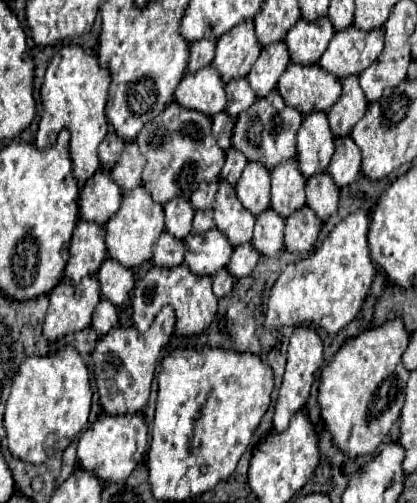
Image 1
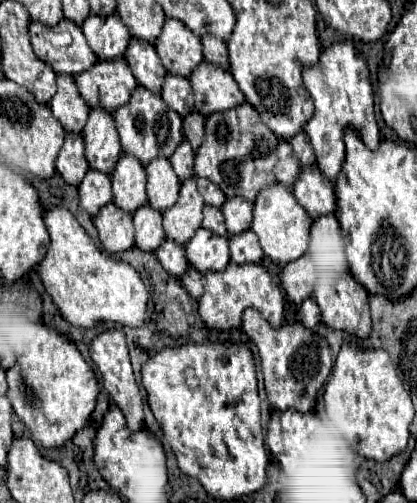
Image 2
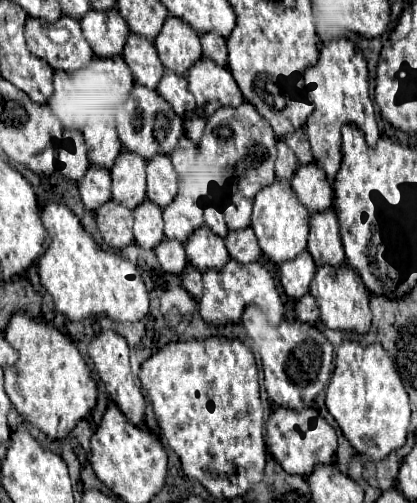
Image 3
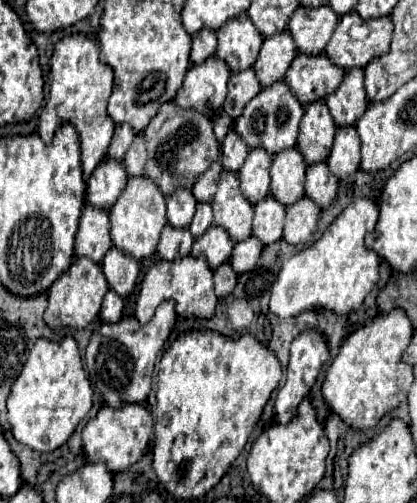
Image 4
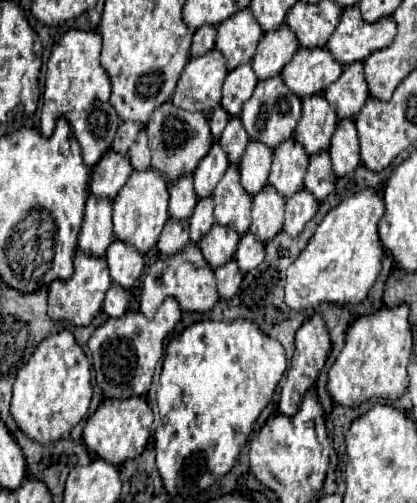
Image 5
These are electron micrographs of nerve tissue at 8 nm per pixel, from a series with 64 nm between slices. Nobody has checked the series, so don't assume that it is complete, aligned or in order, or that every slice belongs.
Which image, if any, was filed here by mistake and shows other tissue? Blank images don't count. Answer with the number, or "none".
none

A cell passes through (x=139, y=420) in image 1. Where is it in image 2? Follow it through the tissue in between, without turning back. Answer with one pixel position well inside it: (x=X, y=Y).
(x=300, y=443)

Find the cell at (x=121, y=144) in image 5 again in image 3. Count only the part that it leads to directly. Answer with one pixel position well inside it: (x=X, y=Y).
(x=297, y=141)

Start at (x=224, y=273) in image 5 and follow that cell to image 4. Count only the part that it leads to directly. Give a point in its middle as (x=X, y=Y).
(x=226, y=278)

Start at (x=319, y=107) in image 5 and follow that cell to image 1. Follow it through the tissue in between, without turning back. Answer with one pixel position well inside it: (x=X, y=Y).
(x=316, y=141)

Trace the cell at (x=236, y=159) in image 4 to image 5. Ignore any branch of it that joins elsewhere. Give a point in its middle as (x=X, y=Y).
(x=234, y=140)

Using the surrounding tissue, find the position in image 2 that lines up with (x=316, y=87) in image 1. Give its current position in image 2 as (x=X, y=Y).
(x=100, y=87)

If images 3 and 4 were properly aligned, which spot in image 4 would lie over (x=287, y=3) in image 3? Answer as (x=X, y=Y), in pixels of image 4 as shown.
(x=129, y=3)

